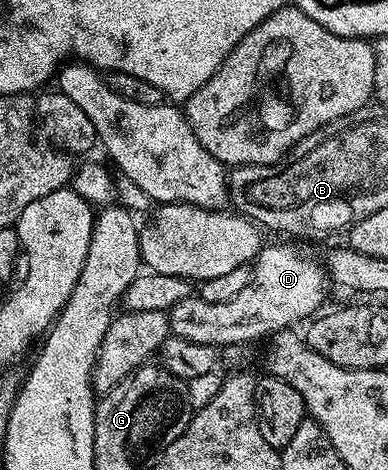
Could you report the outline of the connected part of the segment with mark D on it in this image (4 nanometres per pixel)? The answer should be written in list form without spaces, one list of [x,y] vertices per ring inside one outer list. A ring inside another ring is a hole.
[[[268,244],[257,254],[251,267],[250,284],[230,300],[211,302],[193,296],[174,304],[174,308],[167,311],[171,333],[178,338],[217,348],[240,346],[243,342],[267,339],[279,330],[295,327],[295,322],[303,323],[321,309],[319,306],[324,302],[324,289],[330,286],[330,278],[321,263],[319,266],[302,251],[292,246]]]

